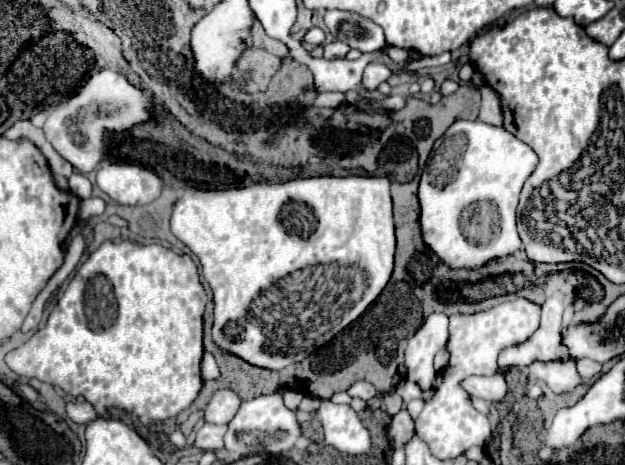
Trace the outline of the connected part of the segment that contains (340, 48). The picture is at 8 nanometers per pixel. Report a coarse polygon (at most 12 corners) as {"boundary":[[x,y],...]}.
{"boundary":[[344,42],[324,44],[324,58],[344,58],[350,46]]}

